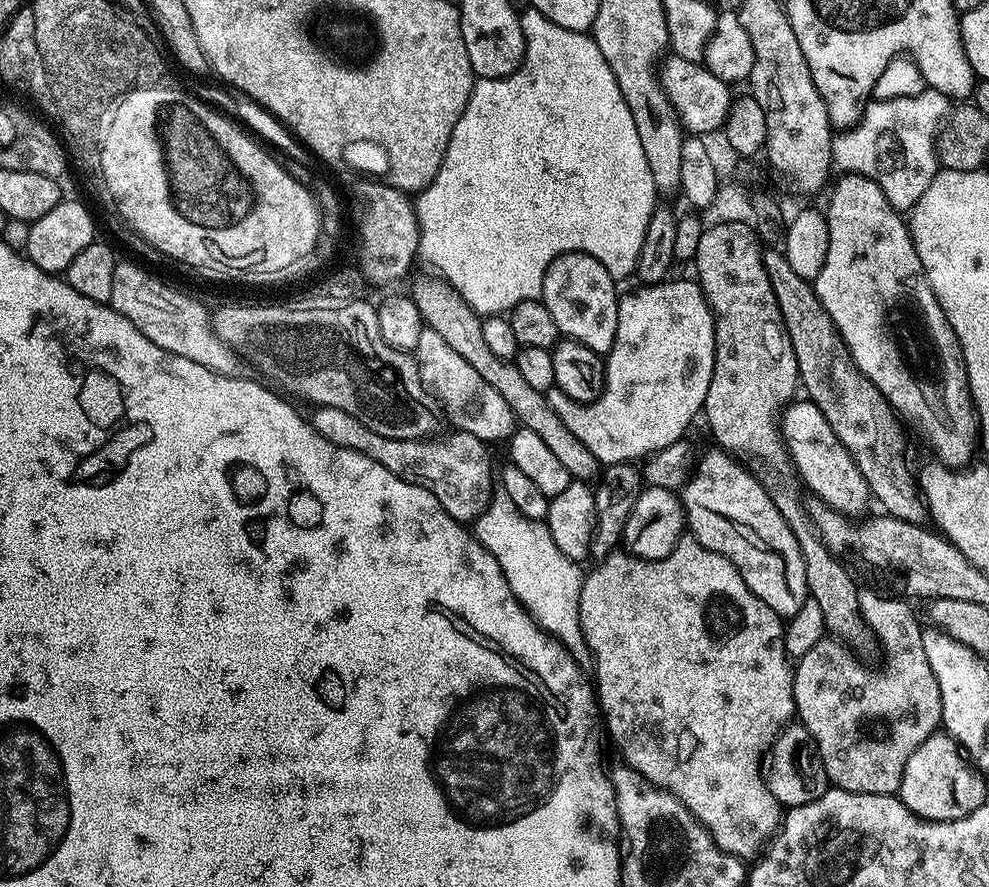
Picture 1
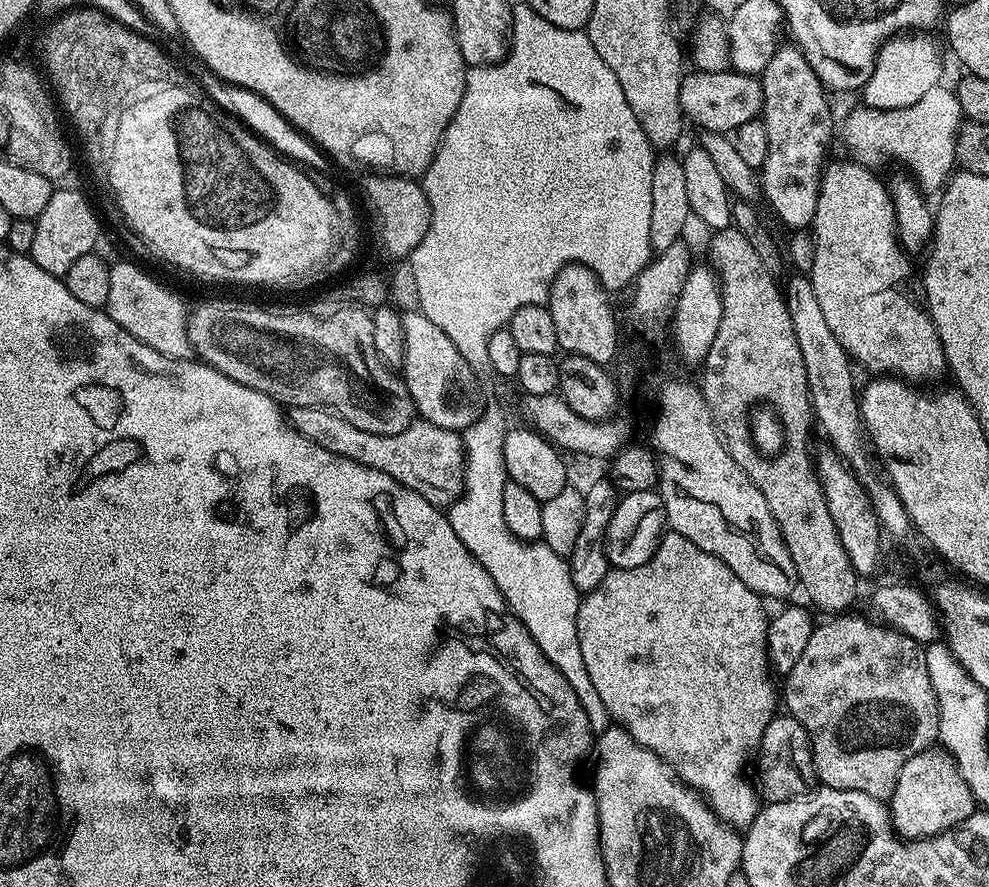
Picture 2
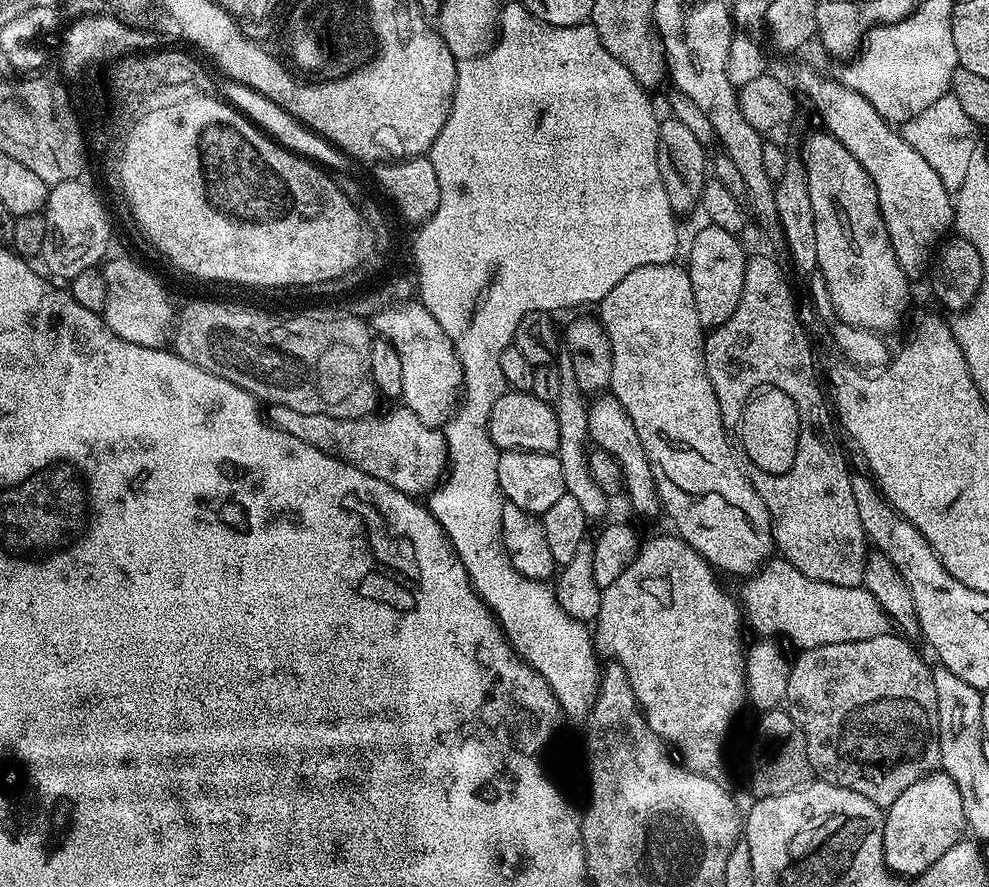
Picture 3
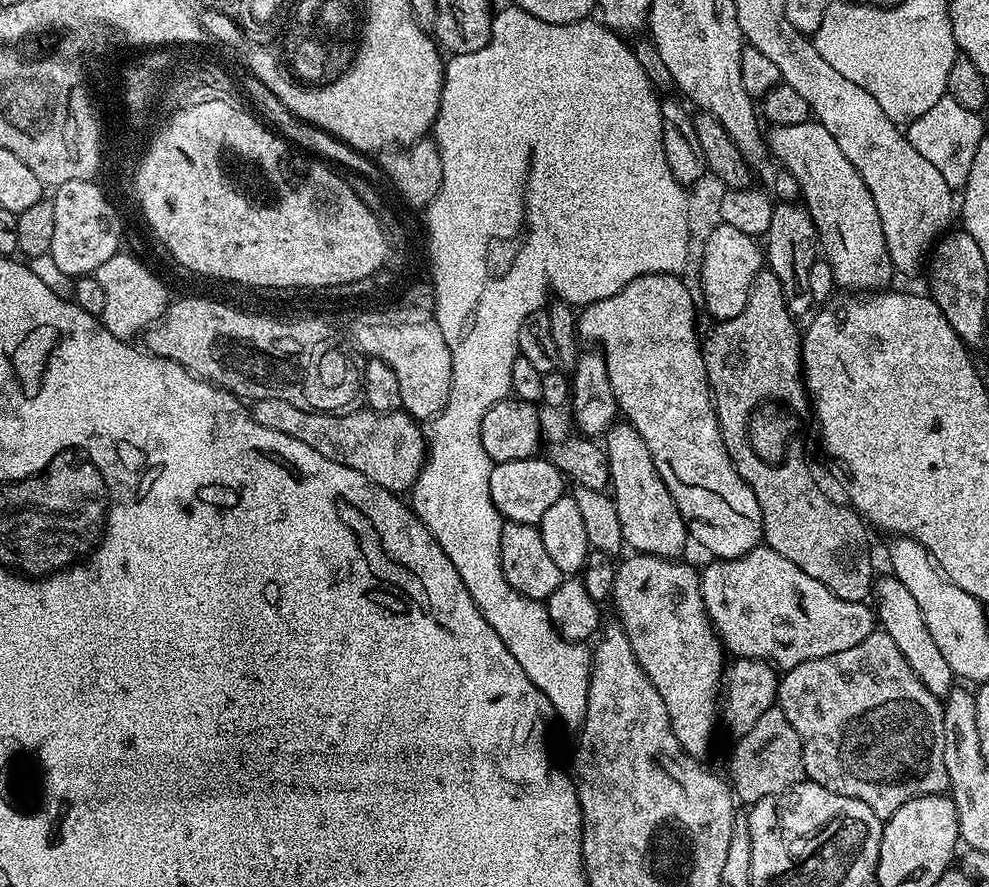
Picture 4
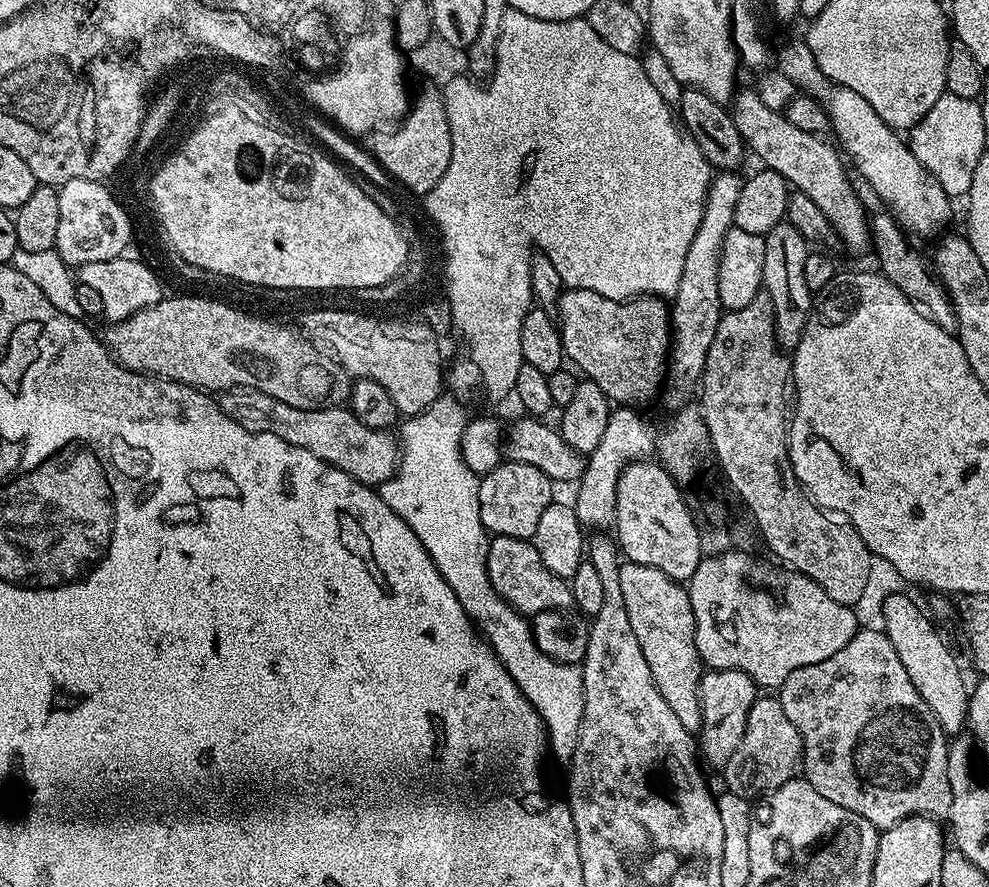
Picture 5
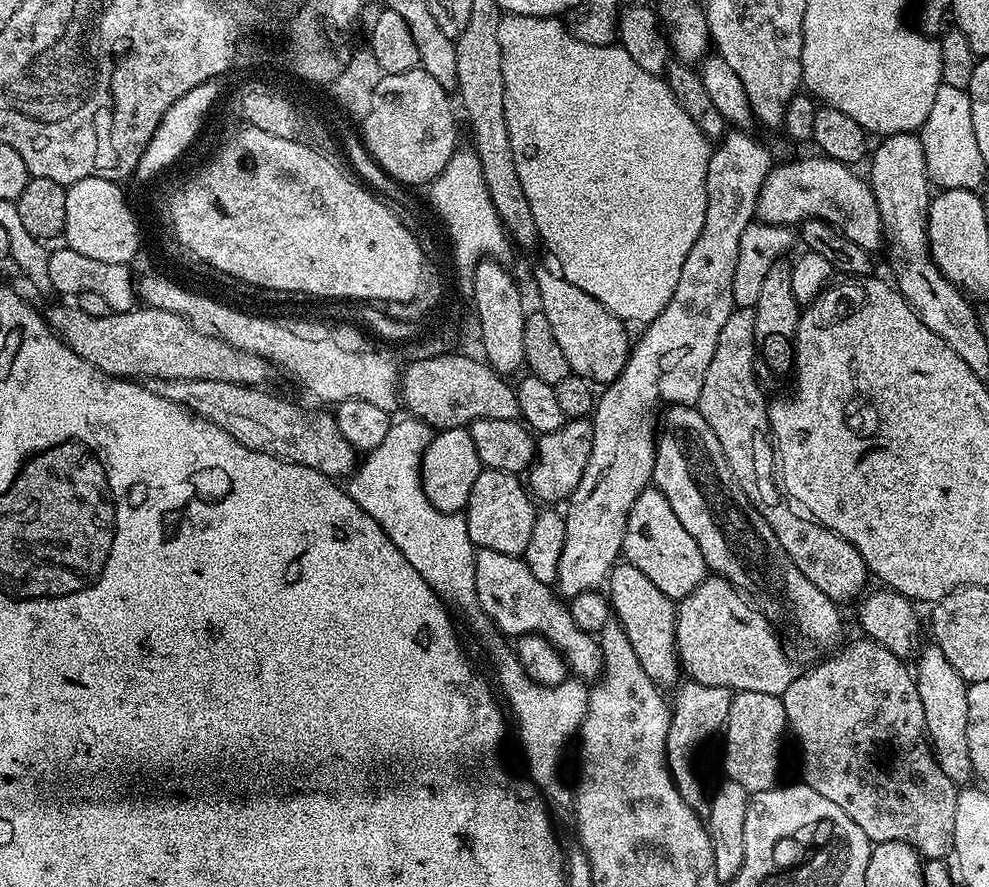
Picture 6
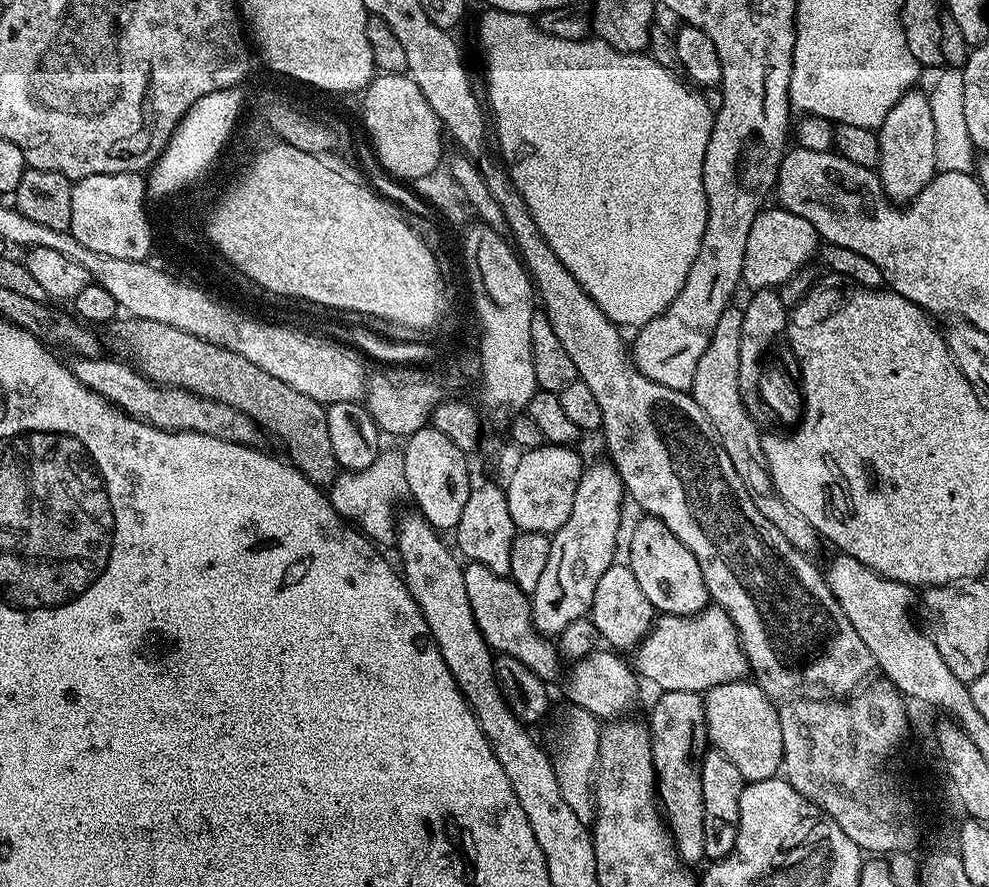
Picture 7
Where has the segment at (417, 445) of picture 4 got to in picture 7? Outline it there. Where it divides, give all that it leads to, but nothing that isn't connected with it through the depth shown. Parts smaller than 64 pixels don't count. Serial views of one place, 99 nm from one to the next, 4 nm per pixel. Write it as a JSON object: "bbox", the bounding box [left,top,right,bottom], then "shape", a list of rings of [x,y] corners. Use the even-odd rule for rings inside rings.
{"bbox":[71,356,262,445],"shape":[[[81,356],[71,361],[72,373],[79,378],[93,392],[99,392],[109,404],[119,408],[128,416],[152,424],[155,428],[161,428],[167,432],[197,432],[198,434],[210,434],[214,438],[229,440],[235,444],[259,445],[262,437],[261,429],[246,414],[234,410],[234,406],[226,406],[217,400],[207,400],[197,396],[195,392],[187,392],[185,388],[169,388],[163,384],[153,384],[151,380],[136,371],[131,364],[120,358],[114,360],[100,360],[91,356]]]}

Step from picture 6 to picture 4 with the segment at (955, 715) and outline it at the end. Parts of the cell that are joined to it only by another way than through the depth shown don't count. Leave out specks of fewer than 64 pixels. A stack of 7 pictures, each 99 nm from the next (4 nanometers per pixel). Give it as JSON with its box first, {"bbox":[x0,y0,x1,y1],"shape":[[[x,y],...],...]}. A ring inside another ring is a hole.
{"bbox":[874,574,954,698],"shape":[[[884,574],[874,584],[874,611],[879,627],[890,638],[894,638],[894,646],[902,650],[902,658],[910,662],[910,670],[918,674],[918,678],[938,698],[943,698],[954,687],[954,675],[950,665],[938,650],[938,645],[931,637],[927,629],[926,621],[922,616],[922,610],[918,608],[917,599],[907,590],[893,574]],[[881,579],[881,580],[880,580]]]}

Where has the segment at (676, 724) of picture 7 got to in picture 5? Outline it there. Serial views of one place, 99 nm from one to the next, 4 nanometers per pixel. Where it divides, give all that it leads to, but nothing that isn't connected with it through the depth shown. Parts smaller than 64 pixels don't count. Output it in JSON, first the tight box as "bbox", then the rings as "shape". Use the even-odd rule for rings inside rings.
{"bbox":[698,668,758,770],"shape":[[[737,668],[708,670],[701,675],[698,699],[698,752],[705,765],[708,763],[710,767],[720,770],[730,762],[734,750],[738,750],[738,742],[742,742],[742,734],[746,734],[748,715],[758,699],[758,685],[750,678],[750,674]]]}

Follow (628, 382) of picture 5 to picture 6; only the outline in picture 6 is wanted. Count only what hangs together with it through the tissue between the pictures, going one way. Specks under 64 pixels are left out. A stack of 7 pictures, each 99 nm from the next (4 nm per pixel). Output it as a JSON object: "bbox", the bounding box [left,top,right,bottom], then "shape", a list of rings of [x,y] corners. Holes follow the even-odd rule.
{"bbox":[536,268,630,386],"shape":[[[544,268],[536,272],[536,292],[540,295],[539,311],[546,314],[550,327],[554,329],[554,338],[559,348],[566,353],[566,362],[570,362],[575,375],[607,386],[624,373],[630,353],[625,321],[606,310],[606,306],[602,306],[602,302],[596,298],[590,298],[586,290],[578,290],[578,286],[574,286],[574,282],[565,276],[551,276]]]}

